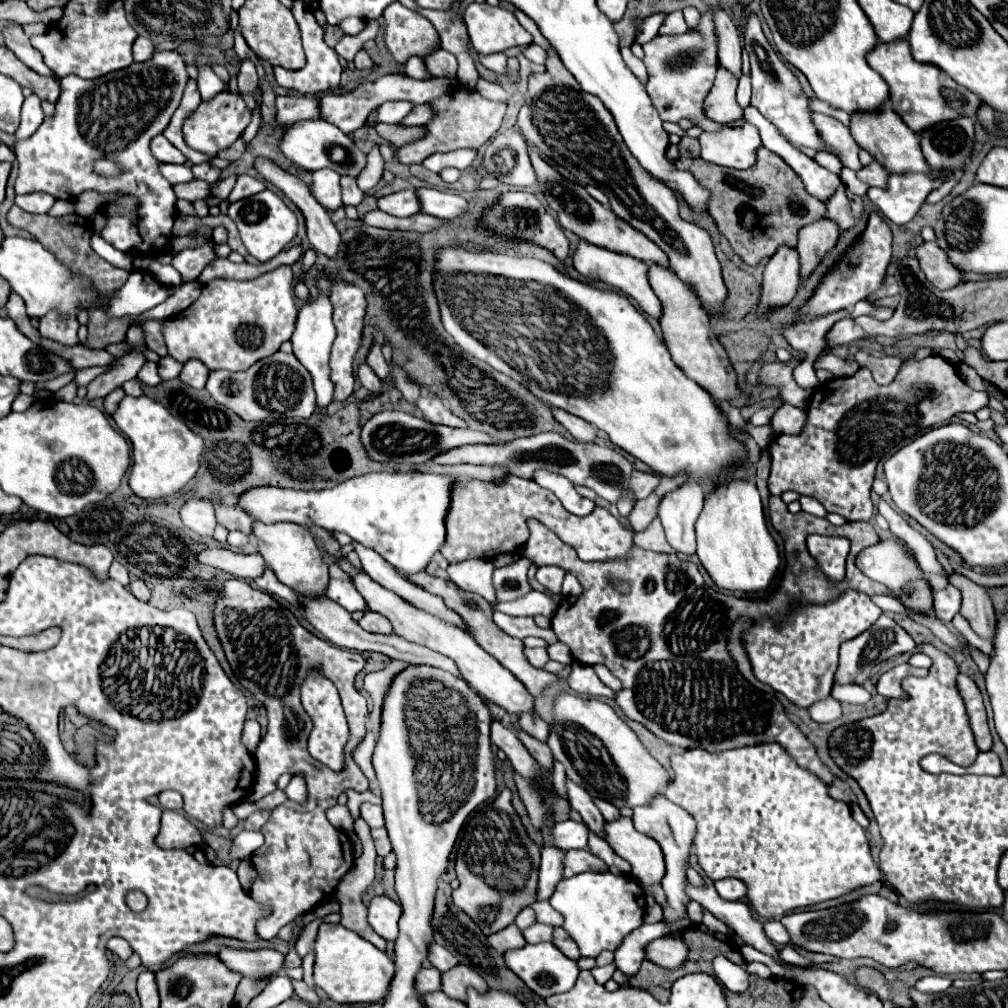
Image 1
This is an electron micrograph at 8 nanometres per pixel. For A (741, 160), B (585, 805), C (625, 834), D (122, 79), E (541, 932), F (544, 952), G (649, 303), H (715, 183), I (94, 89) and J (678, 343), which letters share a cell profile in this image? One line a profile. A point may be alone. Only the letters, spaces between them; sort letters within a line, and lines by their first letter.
A
B
C
D I
E
F
G
H
J

